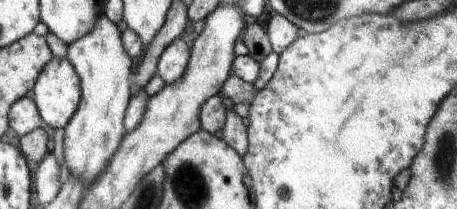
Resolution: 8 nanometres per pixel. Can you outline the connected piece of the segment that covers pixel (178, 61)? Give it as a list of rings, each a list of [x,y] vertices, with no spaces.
[[[181,37],[167,45],[165,51],[161,54],[157,64],[157,74],[163,79],[166,85],[177,83],[185,69],[187,69],[190,60],[190,49]]]

